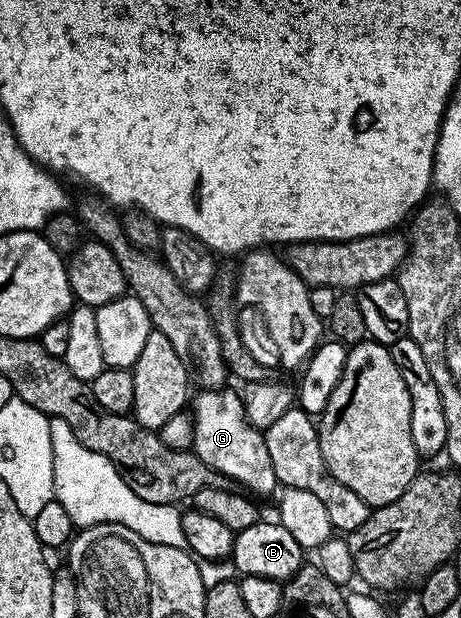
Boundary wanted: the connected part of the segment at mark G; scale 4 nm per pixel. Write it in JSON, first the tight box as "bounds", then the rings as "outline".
{"bounds":[192,389,279,496],"outline":[[[219,389],[217,391],[199,390],[192,399],[192,414],[194,418],[194,445],[193,452],[200,457],[200,461],[204,461],[204,465],[208,465],[211,471],[219,471],[223,480],[230,481],[235,479],[251,496],[275,494],[274,487],[279,486],[276,477],[276,469],[272,469],[272,457],[268,457],[268,445],[266,444],[266,436],[257,427],[253,427],[246,419],[244,413],[244,405],[242,404],[242,396],[237,390]]]}

